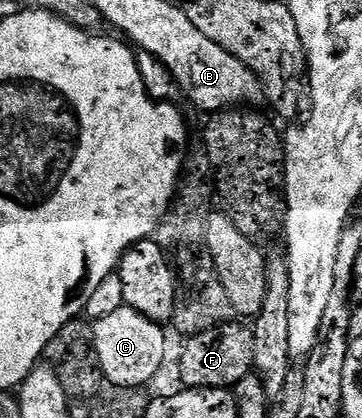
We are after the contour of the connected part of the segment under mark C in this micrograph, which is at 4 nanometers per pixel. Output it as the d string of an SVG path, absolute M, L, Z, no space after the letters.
M126 306L106 314L93 324L93 342L97 350L99 368L108 385L116 384L125 390L139 390L146 386L158 370L165 357L165 344L169 339L164 325L155 324L145 314Z

